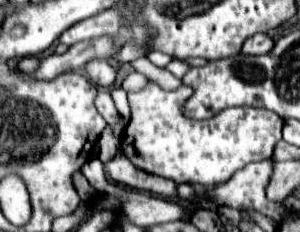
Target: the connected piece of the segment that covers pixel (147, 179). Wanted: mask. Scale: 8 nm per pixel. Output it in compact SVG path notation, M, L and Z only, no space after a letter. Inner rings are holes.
M117 151L117 155L105 163L105 173L109 179L115 183L121 183L125 187L137 189L137 191L147 191L153 195L159 195L163 199L177 197L177 185L173 181L143 173L131 165L131 161L123 155L123 151Z

